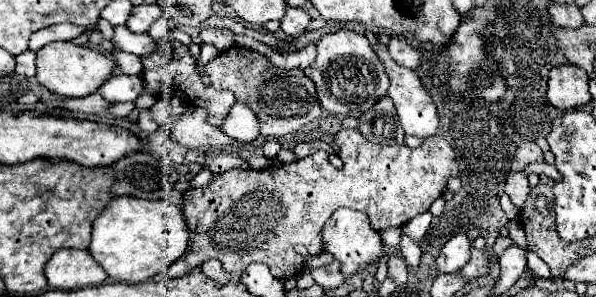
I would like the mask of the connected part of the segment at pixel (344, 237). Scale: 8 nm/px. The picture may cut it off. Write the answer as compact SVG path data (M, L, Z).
M348 207L336 209L334 215L326 221L322 229L322 243L324 251L330 253L340 263L340 271L346 279L350 279L354 273L362 273L372 261L380 261L384 257L384 245L380 233L368 227L368 217L364 213Z

